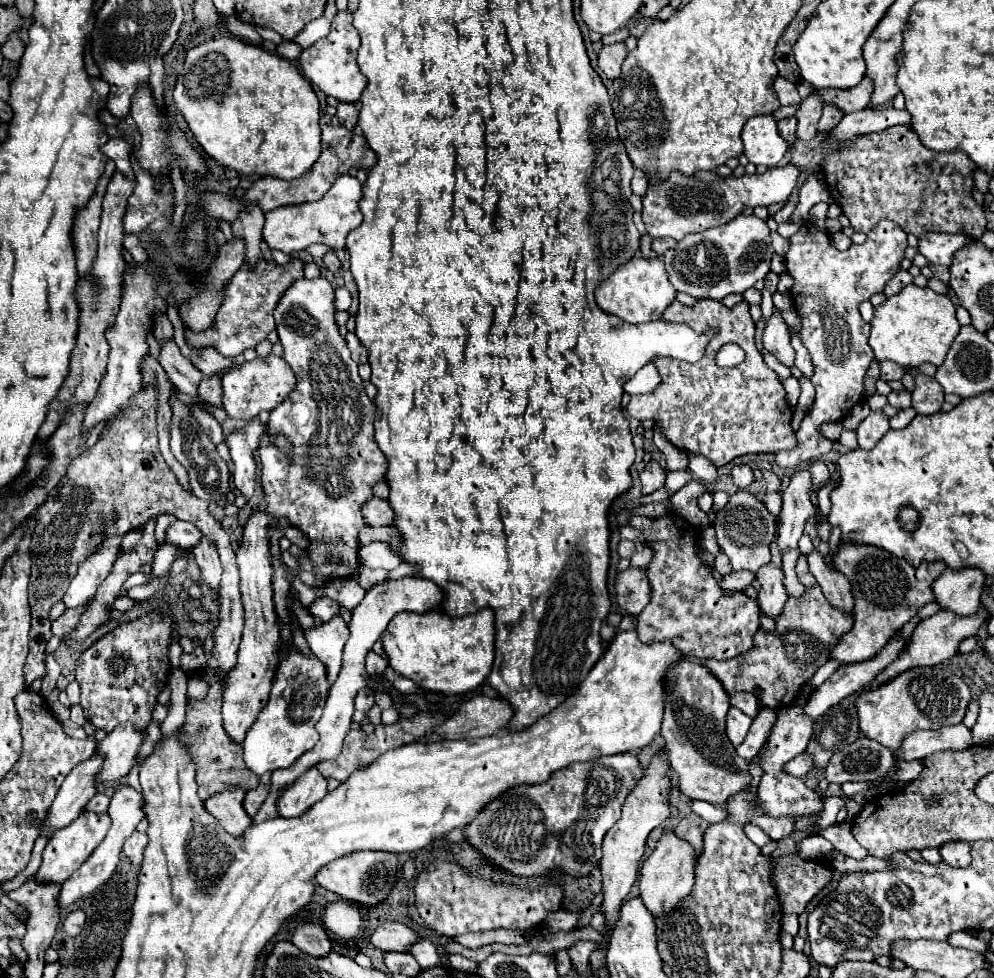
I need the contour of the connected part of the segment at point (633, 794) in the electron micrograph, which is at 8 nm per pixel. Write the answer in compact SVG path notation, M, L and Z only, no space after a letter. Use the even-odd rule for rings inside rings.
M662 749L652 757L650 765L644 771L644 777L638 781L638 785L626 797L626 803L622 807L622 817L604 835L600 871L602 871L602 891L604 891L604 915L606 915L606 921L608 921L610 929L612 929L612 923L616 923L616 915L620 911L622 899L630 893L630 889L636 881L640 857L642 857L644 845L646 845L646 837L650 835L650 831L656 825L660 825L670 815L670 777L668 777L668 769L670 769L670 761L666 759L666 753Z

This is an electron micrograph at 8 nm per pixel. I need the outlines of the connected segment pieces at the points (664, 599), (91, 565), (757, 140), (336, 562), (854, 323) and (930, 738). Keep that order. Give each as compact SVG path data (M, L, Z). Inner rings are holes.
M668 515L660 519L632 517L630 525L642 529L646 543L654 549L652 563L646 571L652 585L652 599L638 615L636 627L642 643L672 641L684 657L698 661L708 657L732 659L750 651L752 637L760 629L758 601L746 593L722 593L718 581L712 575L712 569L708 569L696 553L696 537L700 529L692 527L676 515L674 523Z
M108 537L84 563L80 563L76 577L72 579L68 591L62 597L68 609L78 608L90 597L94 597L98 585L106 579L114 561L118 559L120 549L122 549L122 537Z
M772 115L750 117L742 129L742 141L744 155L754 165L774 167L788 151L788 145L784 145L784 139L780 139L776 131L776 121Z
M302 277L300 281L296 281L294 285L290 285L286 289L286 293L280 297L276 309L274 309L274 319L276 319L276 331L278 331L278 337L282 339L282 347L284 347L284 359L286 363L290 365L290 369L298 375L298 383L296 383L296 389L292 391L292 395L288 399L284 399L284 403L280 403L280 407L276 407L272 413L270 413L270 419L266 423L268 427L268 435L260 439L260 461L262 461L262 487L264 487L264 493L266 493L266 511L274 517L274 519L280 519L280 517L288 517L290 523L300 529L306 537L310 537L310 545L306 547L306 557L300 559L300 569L302 571L312 571L318 579L318 587L326 585L330 579L336 579L336 577L350 577L356 569L358 569L358 539L356 539L356 533L366 527L362 515L360 515L360 503L366 503L370 497L372 497L372 485L378 483L378 481L384 481L384 471L386 471L386 459L384 459L384 453L376 447L376 441L374 441L374 417L376 417L376 407L374 403L368 399L364 387L362 387L362 379L358 375L358 365L352 361L350 357L350 351L346 347L346 339L338 333L338 325L334 321L334 287L330 285L330 281L326 277L316 277L316 279L306 279ZM276 433L284 435L290 443L292 443L292 455L284 455L276 445L274 445L274 437Z
M882 219L868 233L864 245L850 245L846 251L832 247L830 235L820 231L814 223L804 223L800 231L790 237L790 251L786 255L786 271L794 279L790 297L802 319L802 345L812 355L816 401L796 433L798 447L776 453L776 465L780 469L798 469L828 453L834 447L834 441L820 435L820 425L844 419L844 415L864 397L864 375L874 361L874 353L868 345L870 325L860 317L858 305L884 289L900 269L906 247L904 229L888 219Z
M964 723L942 727L936 731L914 731L902 739L896 757L902 761L926 759L938 751L962 751L972 745L970 729Z

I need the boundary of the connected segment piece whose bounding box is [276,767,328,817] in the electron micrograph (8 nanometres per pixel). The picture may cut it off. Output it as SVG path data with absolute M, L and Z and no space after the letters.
M310 767L304 775L300 775L290 787L284 787L276 801L278 815L282 817L300 817L308 807L320 801L326 795L326 779L320 775L316 767Z

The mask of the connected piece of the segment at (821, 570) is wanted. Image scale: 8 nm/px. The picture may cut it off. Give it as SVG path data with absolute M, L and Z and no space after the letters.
M812 551L810 555L806 555L806 559L808 559L808 569L814 575L814 579L818 581L818 585L822 587L822 593L826 595L826 599L834 607L852 613L854 601L852 601L848 579L840 571L828 567L824 557L818 551Z

